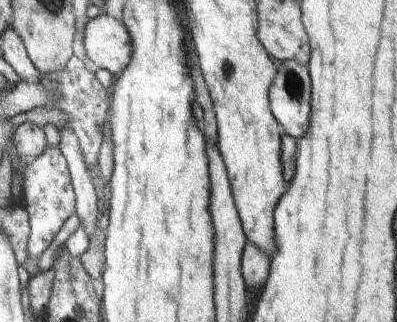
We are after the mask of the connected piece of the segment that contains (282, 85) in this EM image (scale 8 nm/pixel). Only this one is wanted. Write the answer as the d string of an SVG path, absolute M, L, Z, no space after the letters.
M297 61L277 63L277 75L269 87L271 115L295 141L305 137L311 113L309 69Z

